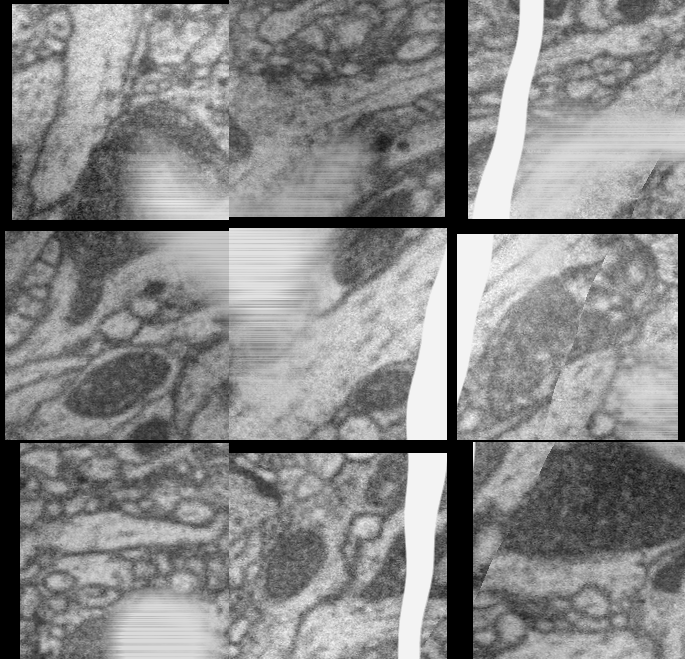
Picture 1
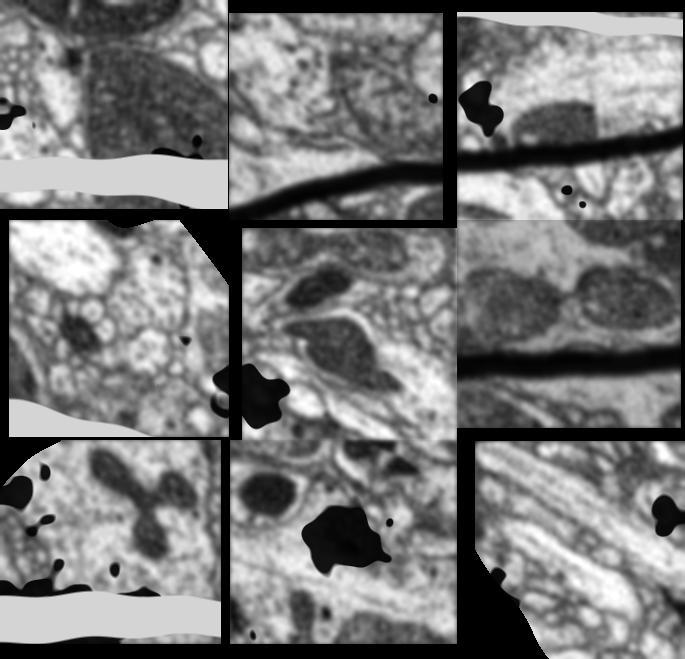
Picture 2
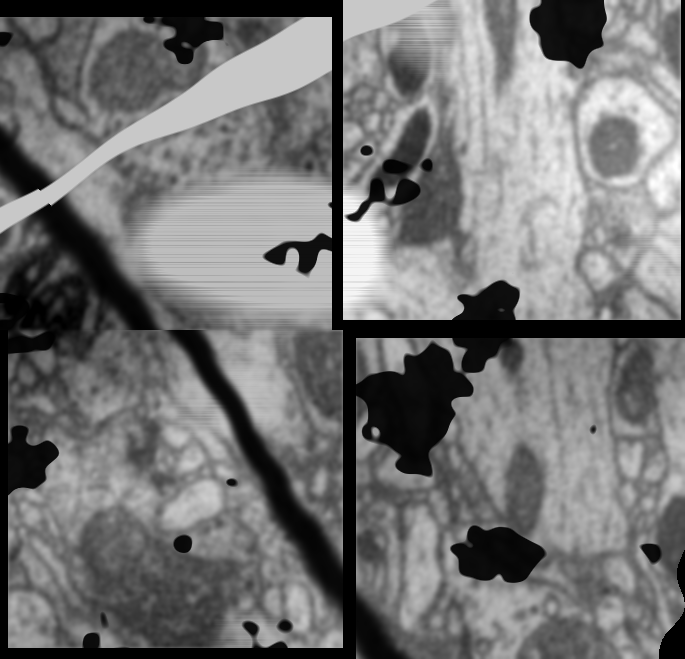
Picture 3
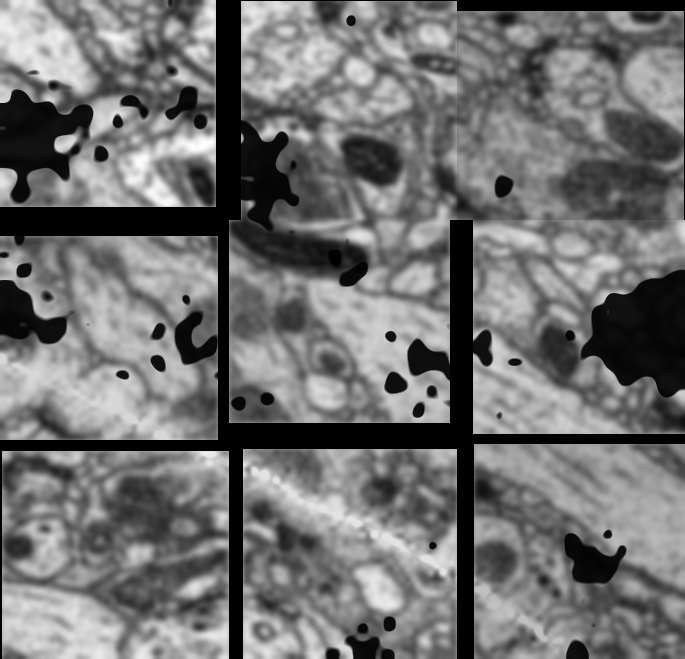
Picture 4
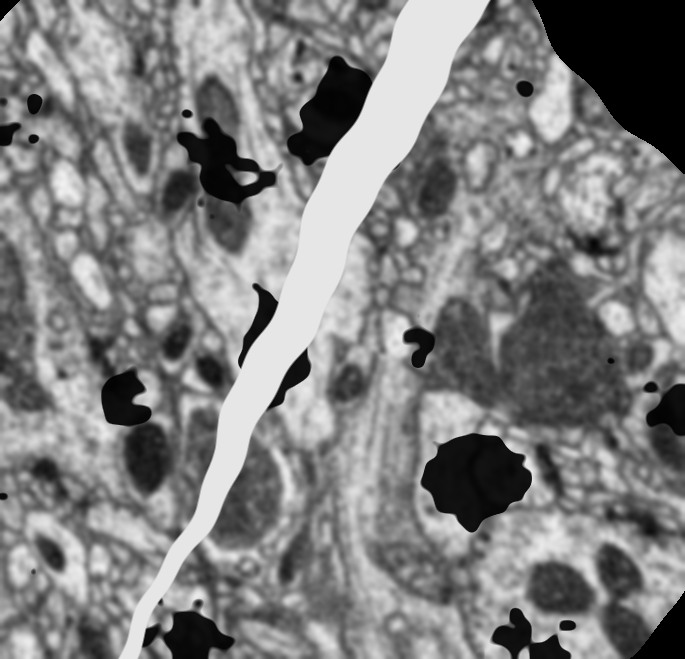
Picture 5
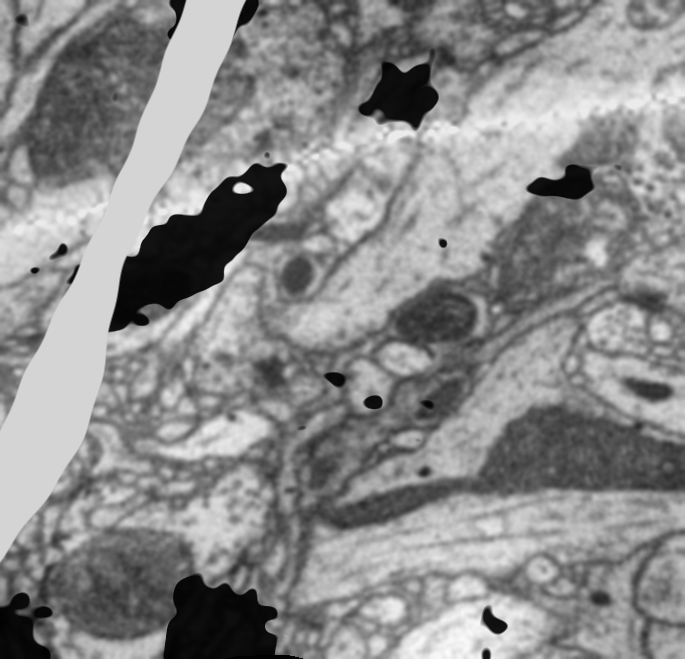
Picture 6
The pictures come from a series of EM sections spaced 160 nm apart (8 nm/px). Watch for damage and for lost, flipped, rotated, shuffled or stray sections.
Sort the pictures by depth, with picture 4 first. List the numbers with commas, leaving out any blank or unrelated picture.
4, 5, 2, 1, 6, 3

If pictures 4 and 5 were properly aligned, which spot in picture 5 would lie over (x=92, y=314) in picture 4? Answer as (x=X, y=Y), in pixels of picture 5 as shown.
(x=463, y=552)

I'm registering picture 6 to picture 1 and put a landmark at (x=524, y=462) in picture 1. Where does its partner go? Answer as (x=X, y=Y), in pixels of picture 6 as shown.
(x=507, y=382)

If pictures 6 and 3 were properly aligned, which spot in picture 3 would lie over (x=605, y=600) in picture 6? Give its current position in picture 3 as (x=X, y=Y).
(x=617, y=196)

